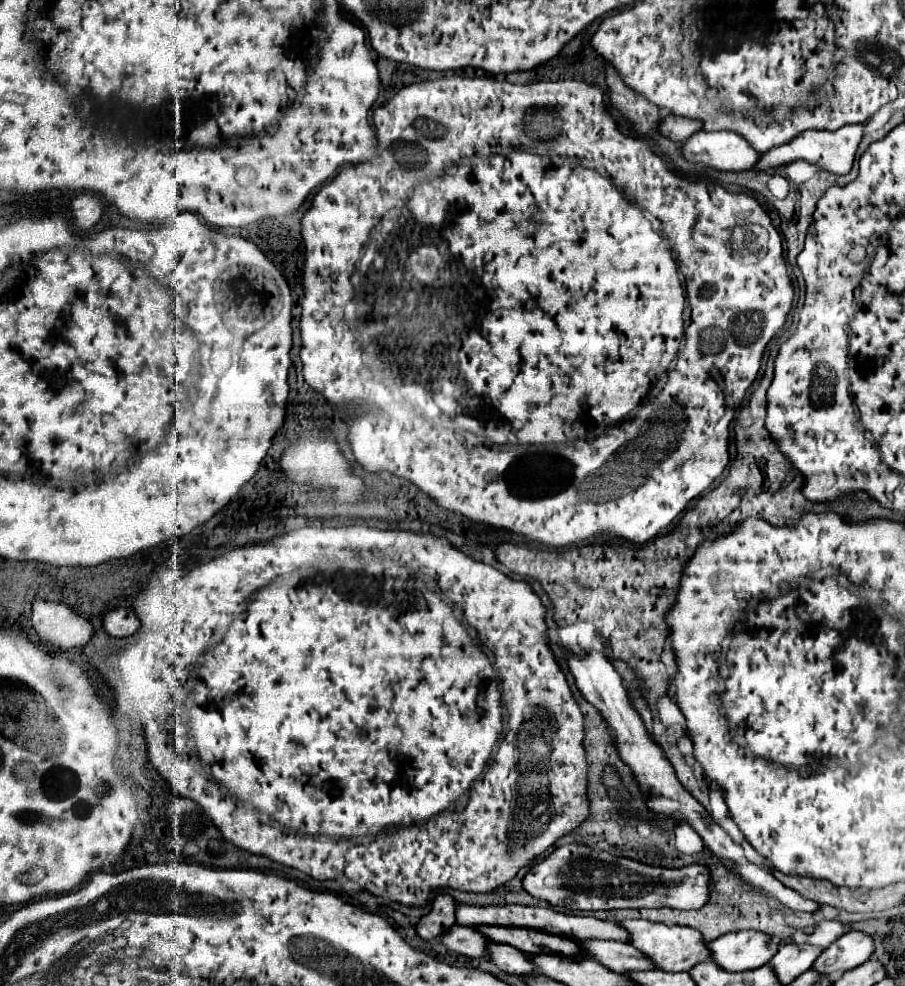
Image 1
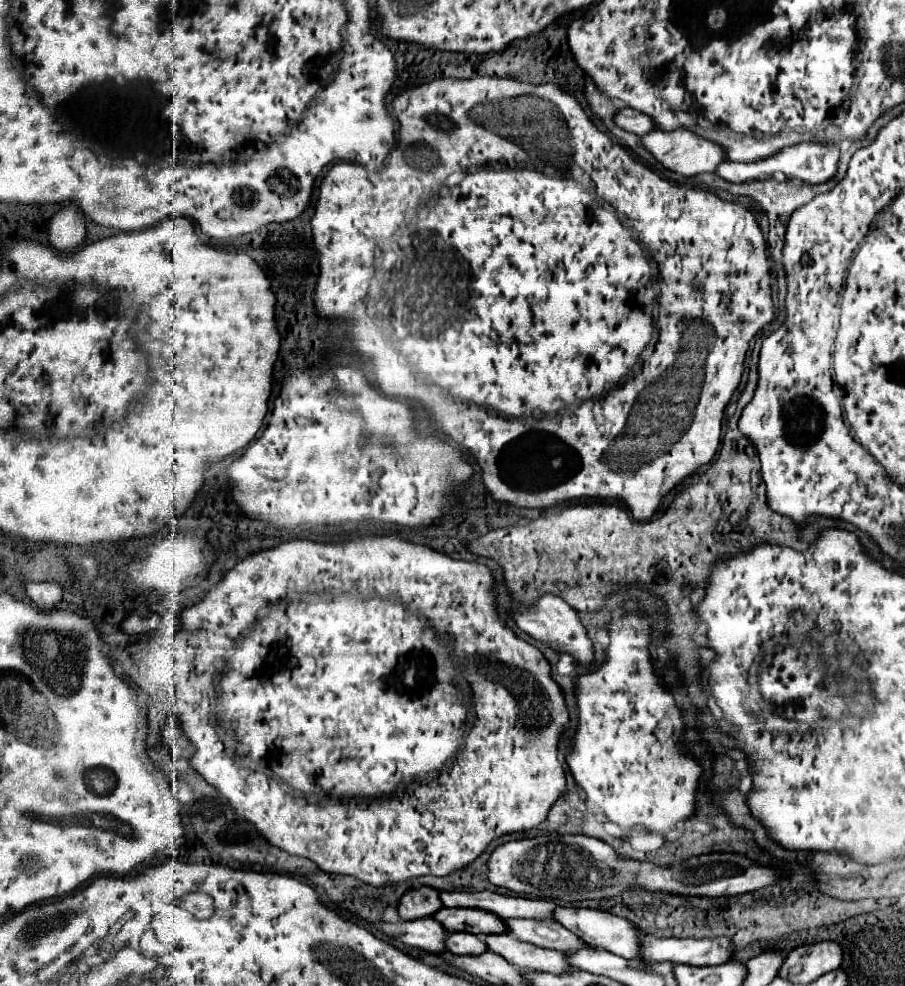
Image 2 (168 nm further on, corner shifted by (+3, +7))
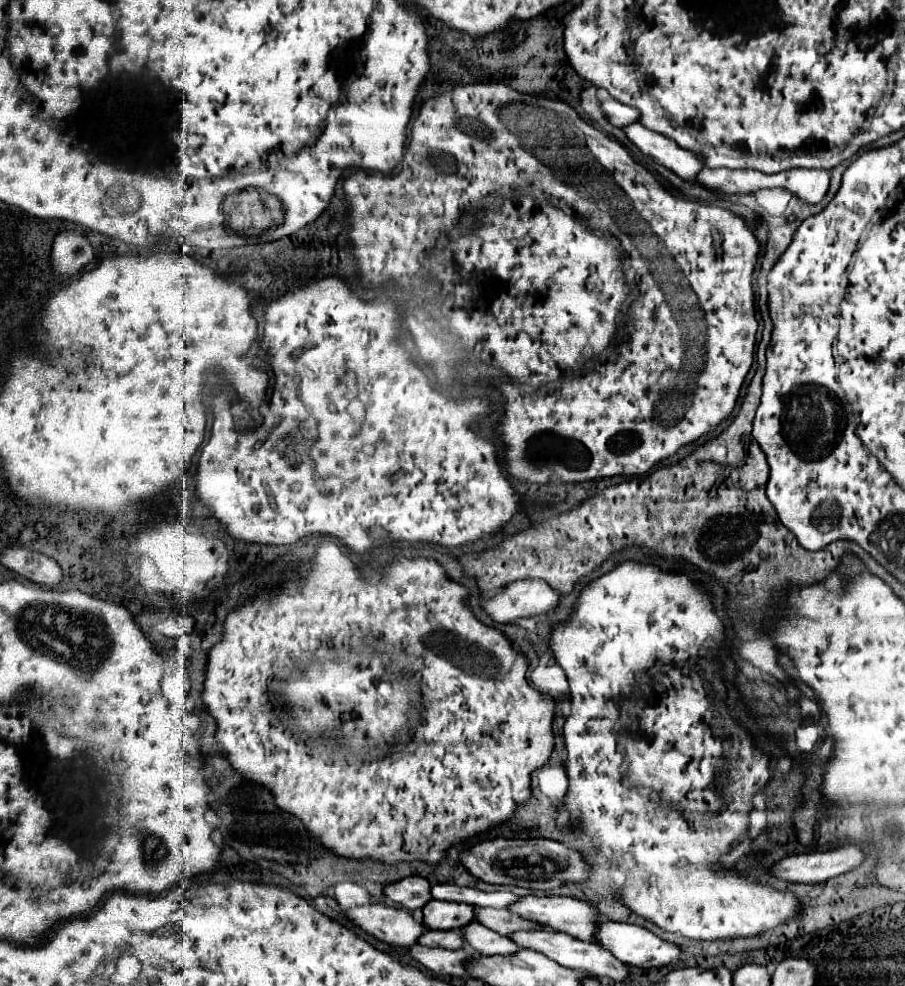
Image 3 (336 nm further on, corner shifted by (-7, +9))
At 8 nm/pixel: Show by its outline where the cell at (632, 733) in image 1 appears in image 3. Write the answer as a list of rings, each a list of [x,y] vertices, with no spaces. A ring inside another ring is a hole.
[[[523,579],[509,583],[501,595],[485,599],[485,611],[497,623],[511,623],[515,619],[537,617],[557,609],[559,595],[541,579]]]

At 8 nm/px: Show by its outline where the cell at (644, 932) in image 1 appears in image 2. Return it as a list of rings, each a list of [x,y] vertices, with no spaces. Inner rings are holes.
[[[555,907],[553,919],[561,923],[565,929],[575,933],[583,943],[587,943],[593,949],[605,949],[613,955],[621,955],[625,959],[639,959],[639,931],[623,917],[611,915],[601,909],[589,909],[589,907]]]

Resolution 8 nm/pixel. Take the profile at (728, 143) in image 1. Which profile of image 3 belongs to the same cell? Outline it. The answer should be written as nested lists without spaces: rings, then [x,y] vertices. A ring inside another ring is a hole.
[[[641,123],[627,125],[623,131],[647,157],[653,157],[655,163],[671,169],[681,179],[693,181],[697,177],[697,173],[703,169],[701,155],[679,147],[669,137],[651,131],[651,129],[643,127]]]

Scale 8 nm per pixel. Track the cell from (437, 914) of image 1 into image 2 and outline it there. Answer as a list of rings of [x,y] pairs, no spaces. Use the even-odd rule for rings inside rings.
[[[417,887],[403,893],[399,899],[397,913],[403,921],[413,921],[421,917],[431,917],[443,905],[439,903],[439,891],[433,887]]]

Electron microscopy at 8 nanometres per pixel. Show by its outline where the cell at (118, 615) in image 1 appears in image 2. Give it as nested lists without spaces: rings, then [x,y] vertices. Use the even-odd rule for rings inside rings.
[[[131,613],[121,623],[121,629],[125,633],[149,633],[149,631],[155,631],[159,627],[159,621],[161,621],[161,617],[157,613],[151,613],[149,617],[139,615],[139,613]]]

